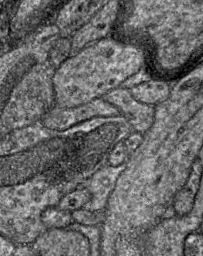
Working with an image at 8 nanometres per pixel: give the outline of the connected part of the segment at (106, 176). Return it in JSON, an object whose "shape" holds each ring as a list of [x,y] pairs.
{"shape":[[[125,163],[116,167],[106,164],[95,172],[83,185],[89,191],[90,199],[82,209],[90,212],[104,211],[117,178],[125,168]]]}

